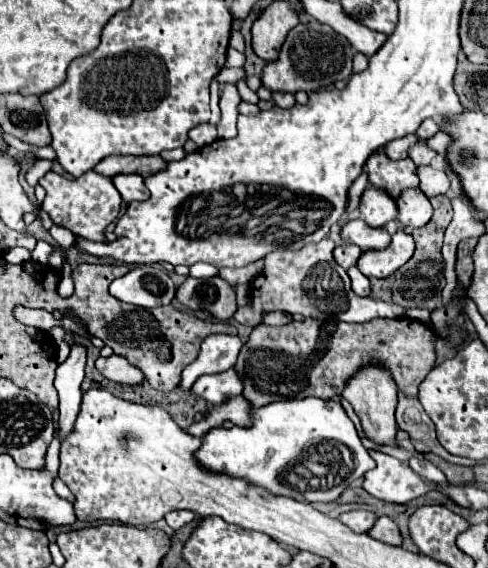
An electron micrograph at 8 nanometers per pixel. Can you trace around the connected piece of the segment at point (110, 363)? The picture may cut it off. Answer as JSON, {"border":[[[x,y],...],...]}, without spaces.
{"border":[[[111,355],[111,357],[99,357],[95,361],[95,367],[99,369],[99,373],[111,381],[117,381],[117,383],[125,383],[125,385],[137,385],[137,383],[143,383],[145,377],[143,373],[133,367],[125,357],[121,355]]]}

